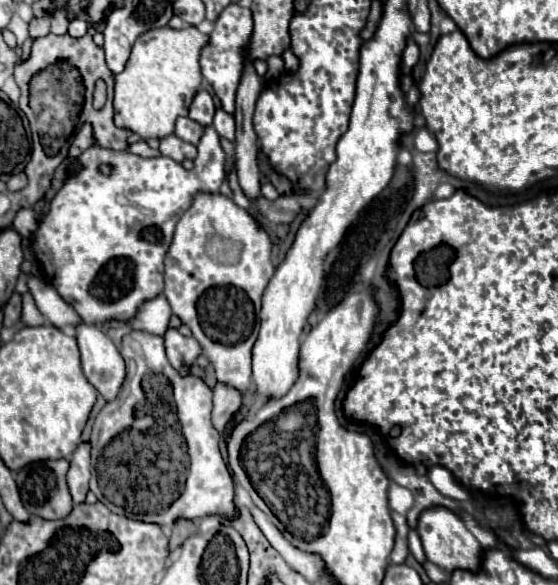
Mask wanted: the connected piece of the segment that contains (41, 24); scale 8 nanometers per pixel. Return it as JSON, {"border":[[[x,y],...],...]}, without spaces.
{"border":[[[33,18],[29,24],[29,35],[32,39],[46,36],[50,33],[50,20],[48,18]]]}

